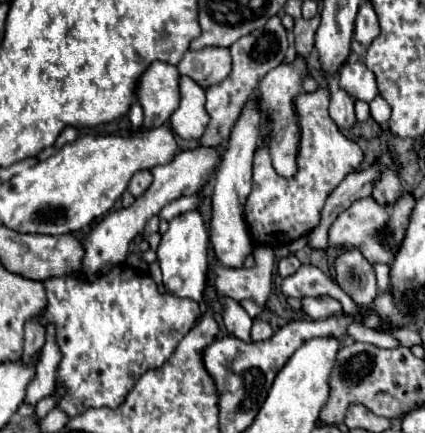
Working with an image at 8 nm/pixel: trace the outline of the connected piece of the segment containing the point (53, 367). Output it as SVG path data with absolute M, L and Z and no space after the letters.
M49 325L47 329L49 329L47 341L39 355L39 363L35 367L35 379L25 389L25 403L29 405L35 405L39 399L47 397L55 389L55 375L57 375L57 365L61 361L61 353L55 343L55 327Z

